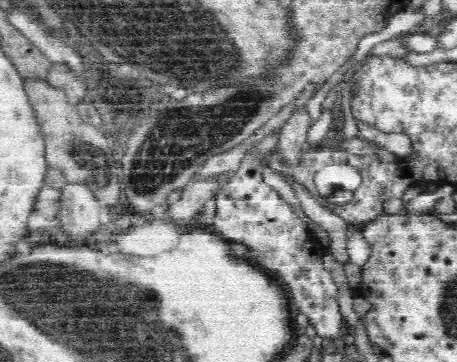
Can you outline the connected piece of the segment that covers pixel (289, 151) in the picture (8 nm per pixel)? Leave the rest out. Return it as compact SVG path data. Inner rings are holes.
M312 84L306 86L293 101L294 112L286 120L284 126L280 128L280 136L278 136L275 152L282 156L282 160L287 167L300 164L300 154L303 152L302 146L306 144L308 130L314 122L308 112L304 111L304 105L318 90Z

